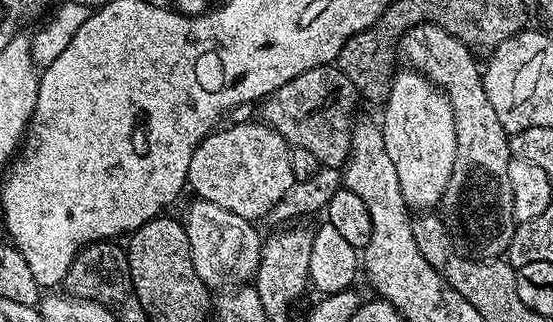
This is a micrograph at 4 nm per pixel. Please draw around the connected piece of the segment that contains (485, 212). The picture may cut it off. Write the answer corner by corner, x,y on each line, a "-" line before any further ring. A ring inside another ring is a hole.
431,22
408,28
398,42
401,57
406,57
411,67
423,74
429,82
433,82
445,94
452,104
452,112
456,120
456,164
452,164
452,176
448,180
448,188
444,188
444,196
440,203
440,217
448,228
450,237
463,251
469,252
479,260
498,260
510,249
510,241
516,229
514,205
512,204
512,184
508,180
508,164
512,157
510,138
500,124
492,104
488,104
488,92
482,83
483,71
476,59
475,51
469,50
456,36
444,32

